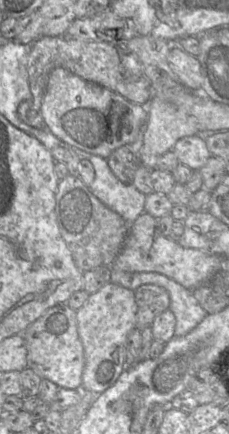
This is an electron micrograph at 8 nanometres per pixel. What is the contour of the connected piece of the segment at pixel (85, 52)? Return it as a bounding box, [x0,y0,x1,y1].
[27,36,151,117]

